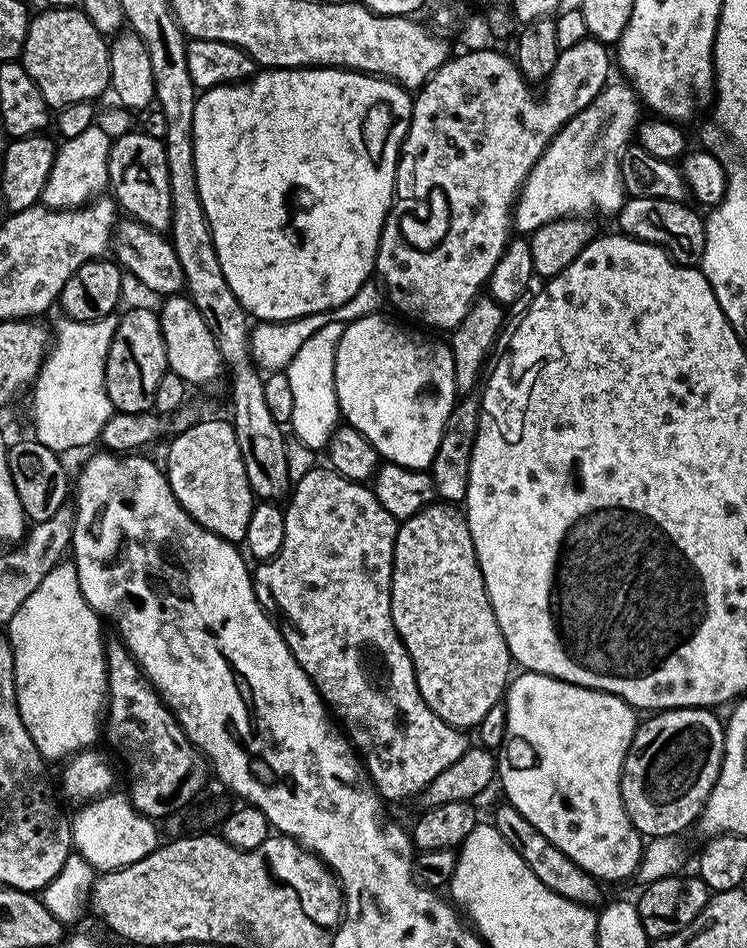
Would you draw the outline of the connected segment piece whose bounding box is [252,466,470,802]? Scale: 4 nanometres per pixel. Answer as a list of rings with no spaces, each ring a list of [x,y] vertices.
[[[323,467],[310,469],[301,480],[299,477],[295,481],[284,508],[286,534],[282,538],[282,550],[278,550],[278,554],[274,554],[274,558],[255,565],[252,572],[252,588],[256,592],[258,602],[264,608],[265,614],[274,617],[286,646],[294,654],[294,658],[302,666],[302,670],[312,679],[313,686],[320,691],[325,705],[331,709],[335,719],[342,725],[343,731],[364,765],[365,772],[368,773],[372,787],[388,802],[404,800],[407,796],[419,797],[424,788],[430,786],[430,782],[434,782],[434,778],[438,778],[438,774],[442,774],[442,770],[446,770],[446,766],[454,766],[454,762],[458,762],[458,758],[462,758],[464,751],[470,747],[470,740],[464,737],[467,735],[461,729],[438,718],[438,714],[434,714],[434,710],[430,710],[430,706],[426,706],[426,702],[418,690],[412,659],[406,646],[400,641],[400,635],[392,621],[392,563],[394,562],[398,521],[390,514],[390,510],[386,510],[386,506],[382,506],[382,502],[378,502],[376,493],[371,487],[355,480],[347,480],[345,476],[333,472],[331,467]]]

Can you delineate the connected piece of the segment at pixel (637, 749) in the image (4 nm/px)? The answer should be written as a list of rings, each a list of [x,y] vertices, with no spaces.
[[[670,708],[657,711],[641,723],[632,735],[632,745],[620,771],[620,793],[630,822],[641,837],[679,836],[700,819],[700,811],[714,790],[714,782],[724,761],[724,729],[715,711],[707,708]]]

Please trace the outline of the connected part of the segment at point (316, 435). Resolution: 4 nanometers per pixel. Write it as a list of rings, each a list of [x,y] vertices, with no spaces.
[[[339,319],[328,322],[303,343],[298,354],[295,354],[286,367],[290,378],[290,391],[294,394],[294,414],[290,421],[290,432],[292,428],[293,434],[308,448],[327,449],[328,439],[342,420],[336,397],[334,366],[338,342],[344,330],[345,325]]]

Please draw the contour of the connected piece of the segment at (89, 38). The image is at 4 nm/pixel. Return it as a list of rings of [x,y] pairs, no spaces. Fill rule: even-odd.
[[[79,7],[48,8],[28,21],[22,63],[34,78],[49,109],[59,110],[74,102],[99,101],[110,87],[110,44]]]

